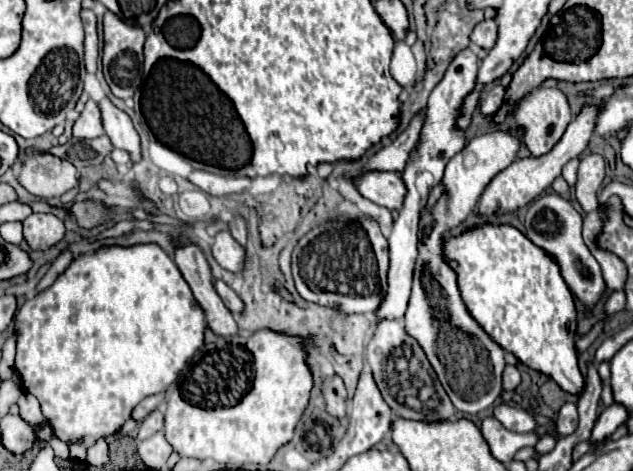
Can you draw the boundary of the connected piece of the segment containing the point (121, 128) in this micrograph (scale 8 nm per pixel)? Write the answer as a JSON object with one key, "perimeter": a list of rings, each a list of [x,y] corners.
{"perimeter":[[[103,99],[99,103],[99,107],[101,107],[101,113],[103,113],[105,133],[109,135],[113,147],[127,151],[131,155],[131,161],[133,163],[141,161],[141,141],[139,141],[139,133],[135,131],[129,115],[123,113],[121,109],[117,109],[107,99]]]}

